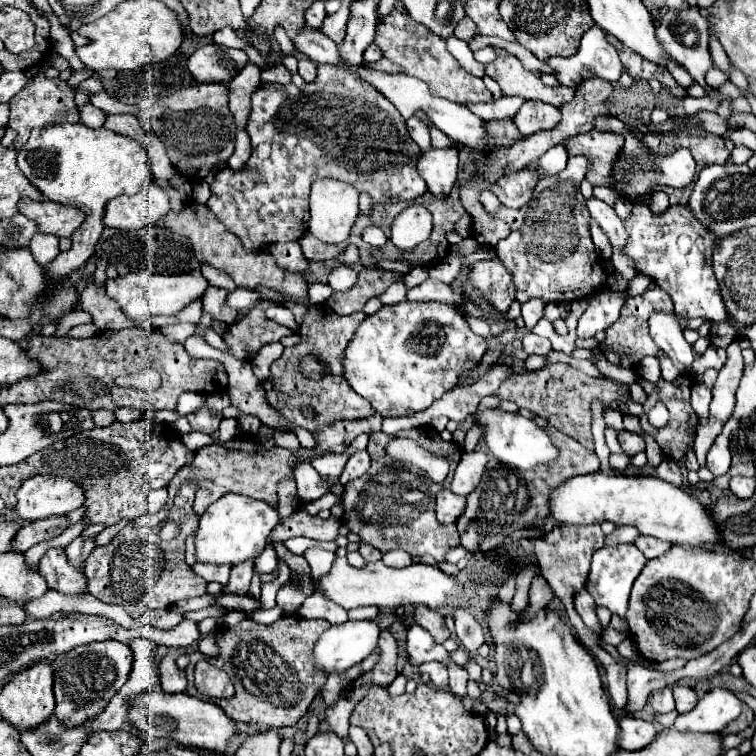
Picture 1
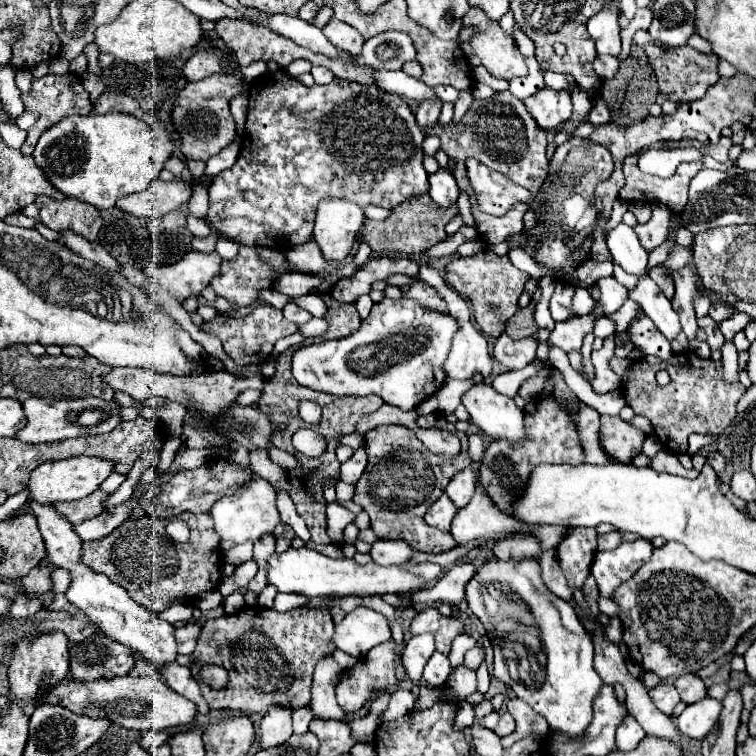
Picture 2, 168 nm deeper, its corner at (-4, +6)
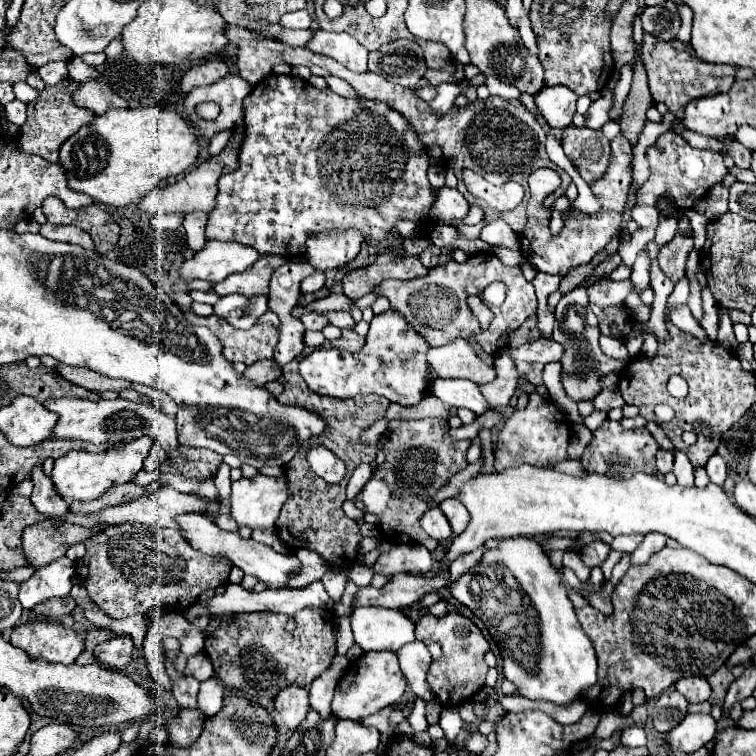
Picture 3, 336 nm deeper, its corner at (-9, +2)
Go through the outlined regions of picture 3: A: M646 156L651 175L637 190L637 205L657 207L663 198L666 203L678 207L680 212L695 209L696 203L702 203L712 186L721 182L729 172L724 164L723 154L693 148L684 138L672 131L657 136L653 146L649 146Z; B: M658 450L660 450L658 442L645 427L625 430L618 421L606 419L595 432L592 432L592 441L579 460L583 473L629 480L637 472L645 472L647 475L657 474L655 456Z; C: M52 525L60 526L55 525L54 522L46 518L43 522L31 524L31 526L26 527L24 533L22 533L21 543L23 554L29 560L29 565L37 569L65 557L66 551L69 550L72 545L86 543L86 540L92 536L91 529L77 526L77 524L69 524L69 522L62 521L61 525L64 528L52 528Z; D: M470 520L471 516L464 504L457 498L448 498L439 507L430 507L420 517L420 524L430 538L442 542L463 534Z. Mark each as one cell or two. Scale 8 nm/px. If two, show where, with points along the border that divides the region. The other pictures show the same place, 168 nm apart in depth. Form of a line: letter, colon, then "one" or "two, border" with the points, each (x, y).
A: one
B: one
C: one
D: two, border (439, 506), (439, 509), (449, 523), (453, 536)

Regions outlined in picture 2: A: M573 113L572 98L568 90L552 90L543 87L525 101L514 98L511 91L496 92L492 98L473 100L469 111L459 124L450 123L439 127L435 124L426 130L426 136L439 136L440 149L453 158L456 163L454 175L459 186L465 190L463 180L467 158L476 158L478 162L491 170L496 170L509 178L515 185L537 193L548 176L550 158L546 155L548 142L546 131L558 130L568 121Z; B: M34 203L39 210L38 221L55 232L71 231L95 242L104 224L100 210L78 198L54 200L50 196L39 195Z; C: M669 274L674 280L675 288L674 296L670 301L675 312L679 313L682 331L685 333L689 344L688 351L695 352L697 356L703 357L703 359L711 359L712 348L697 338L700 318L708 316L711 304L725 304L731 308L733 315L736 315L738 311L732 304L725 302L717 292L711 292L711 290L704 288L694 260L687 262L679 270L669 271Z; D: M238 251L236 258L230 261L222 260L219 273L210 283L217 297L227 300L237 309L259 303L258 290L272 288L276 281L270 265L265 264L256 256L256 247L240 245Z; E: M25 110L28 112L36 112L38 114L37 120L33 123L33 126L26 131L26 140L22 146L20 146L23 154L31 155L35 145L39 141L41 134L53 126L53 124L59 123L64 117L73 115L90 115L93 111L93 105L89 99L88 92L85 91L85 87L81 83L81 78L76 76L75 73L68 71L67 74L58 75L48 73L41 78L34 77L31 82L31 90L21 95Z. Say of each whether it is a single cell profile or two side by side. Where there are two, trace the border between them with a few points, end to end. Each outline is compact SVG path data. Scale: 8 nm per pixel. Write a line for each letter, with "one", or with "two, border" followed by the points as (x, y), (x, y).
A: two, border (524, 101), (524, 108), (545, 131)
B: one
C: two, border (711, 303), (703, 294), (700, 294), (693, 301), (693, 309), (698, 320)
D: one
E: one

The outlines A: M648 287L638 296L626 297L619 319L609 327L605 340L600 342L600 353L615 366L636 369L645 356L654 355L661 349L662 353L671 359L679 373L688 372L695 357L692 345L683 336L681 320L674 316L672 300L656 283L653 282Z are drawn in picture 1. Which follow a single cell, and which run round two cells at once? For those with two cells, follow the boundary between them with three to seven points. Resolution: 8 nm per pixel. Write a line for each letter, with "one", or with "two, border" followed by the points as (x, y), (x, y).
A: two, border (673, 314), (655, 311), (647, 319), (647, 329), (650, 338), (660, 348)

